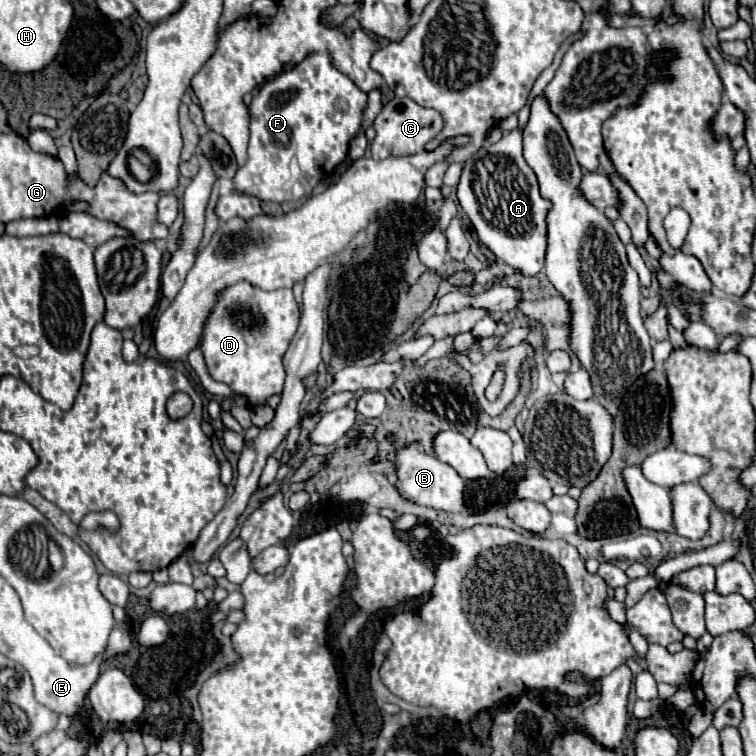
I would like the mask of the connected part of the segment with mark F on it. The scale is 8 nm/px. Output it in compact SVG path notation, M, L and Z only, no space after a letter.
M317 52L317 54L311 54L309 58L305 58L301 64L297 64L293 70L289 72L283 72L279 74L277 78L265 82L259 92L255 94L249 110L251 110L251 138L249 138L249 158L245 162L245 166L235 174L233 178L233 184L237 190L241 192L247 192L251 196L257 196L259 200L269 200L269 202L299 202L299 200L305 200L311 196L313 188L317 186L317 182L323 180L323 176L331 174L345 158L347 158L347 146L351 142L351 138L355 138L357 134L363 132L363 126L361 126L361 120L363 120L363 110L365 110L365 104L367 104L367 94L361 92L345 74L341 74L333 64L331 64L331 56L327 52Z

